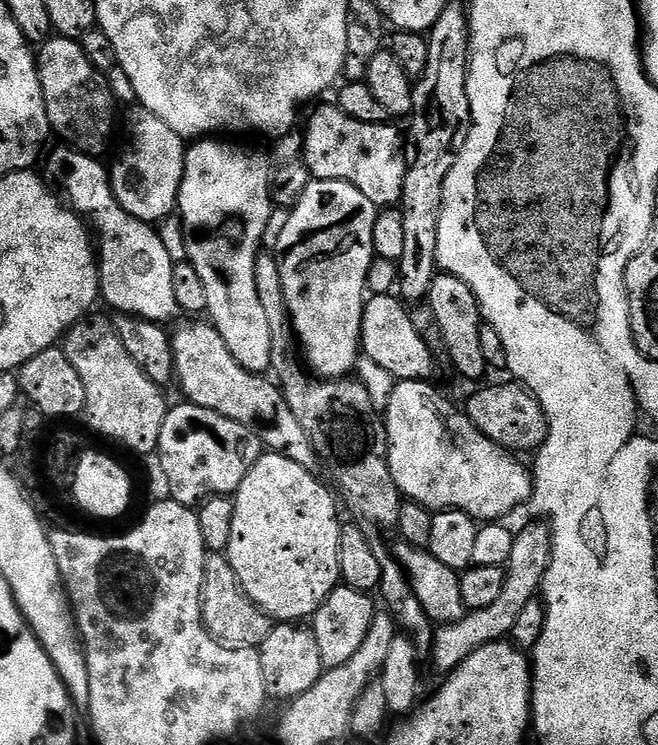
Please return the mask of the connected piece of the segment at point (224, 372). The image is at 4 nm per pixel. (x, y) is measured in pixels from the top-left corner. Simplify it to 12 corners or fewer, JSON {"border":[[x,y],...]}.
{"border":[[202,320],[171,333],[189,404],[241,422],[315,469],[279,385],[234,361]]}

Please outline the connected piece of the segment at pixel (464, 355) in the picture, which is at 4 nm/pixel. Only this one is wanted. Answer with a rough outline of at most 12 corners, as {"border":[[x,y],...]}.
{"border":[[437,274],[426,303],[458,375],[482,379],[480,303]]}

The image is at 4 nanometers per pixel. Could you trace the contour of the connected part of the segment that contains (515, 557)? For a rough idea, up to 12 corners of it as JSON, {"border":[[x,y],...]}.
{"border":[[549,525],[514,535],[500,596],[432,633],[432,668],[453,672],[511,637],[552,556]]}

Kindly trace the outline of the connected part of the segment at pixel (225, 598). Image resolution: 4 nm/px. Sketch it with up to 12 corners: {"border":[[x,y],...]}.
{"border":[[223,552],[204,557],[204,629],[260,649],[274,623],[242,591]]}

